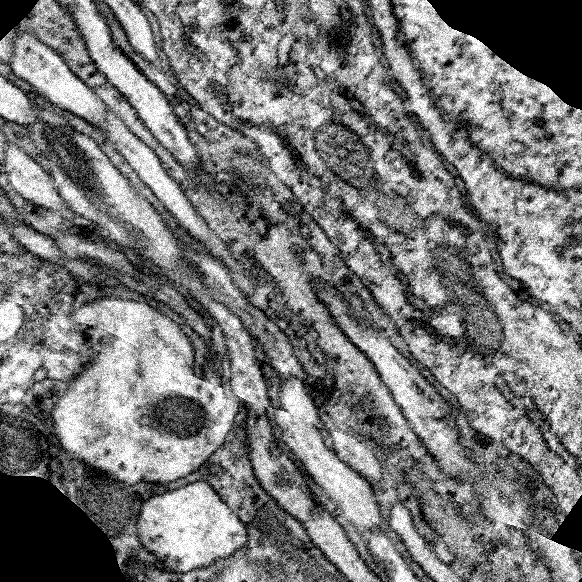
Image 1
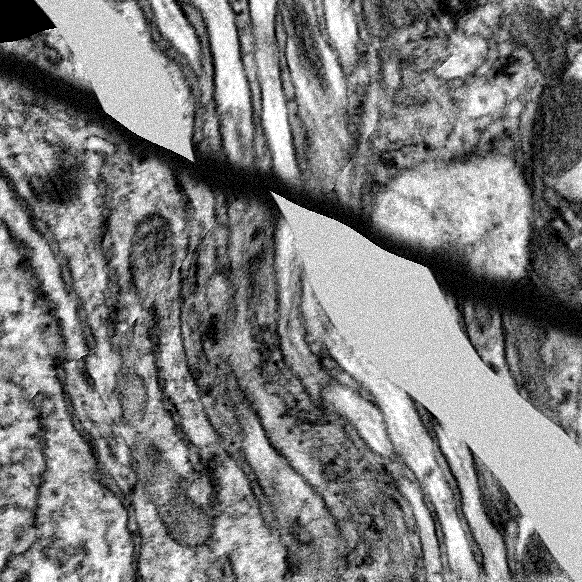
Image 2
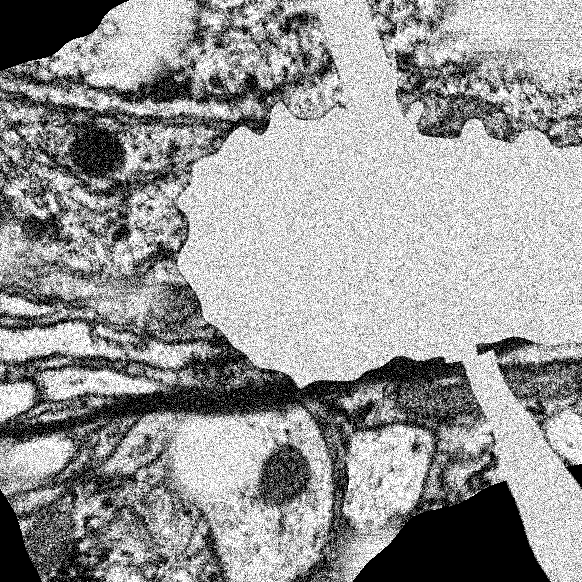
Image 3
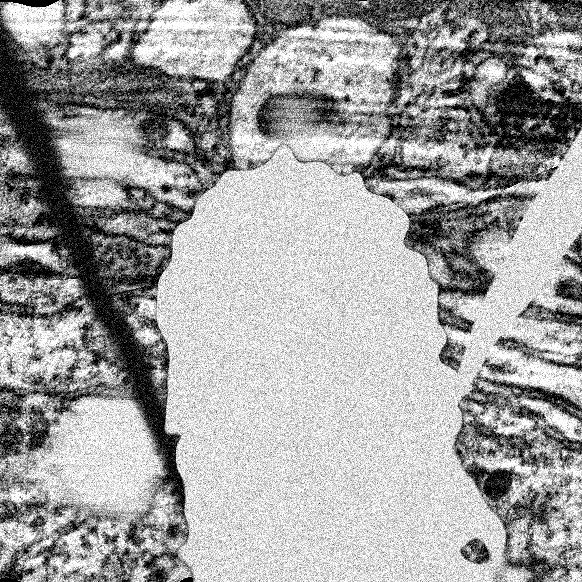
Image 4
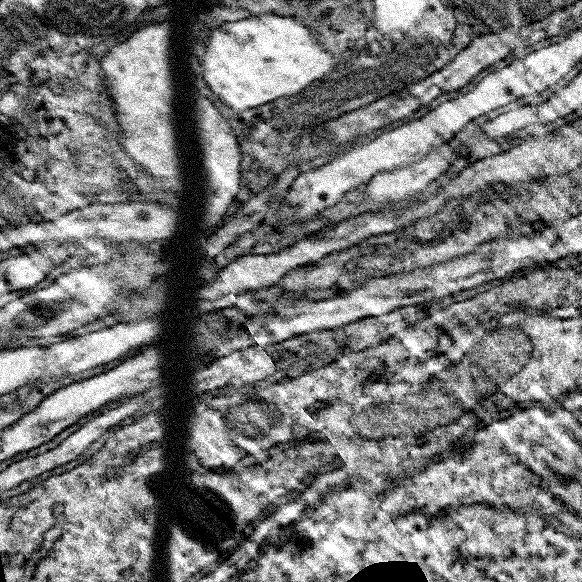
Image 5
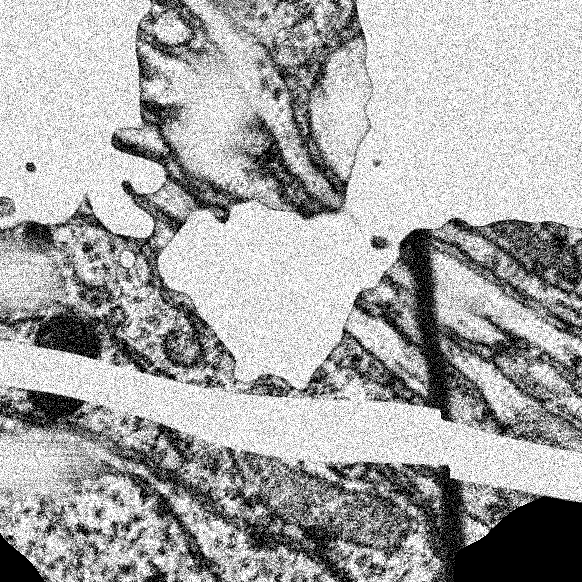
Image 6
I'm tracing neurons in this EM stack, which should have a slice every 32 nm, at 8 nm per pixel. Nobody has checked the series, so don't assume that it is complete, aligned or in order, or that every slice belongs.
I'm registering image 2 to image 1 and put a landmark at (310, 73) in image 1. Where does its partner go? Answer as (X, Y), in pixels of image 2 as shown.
(106, 178)

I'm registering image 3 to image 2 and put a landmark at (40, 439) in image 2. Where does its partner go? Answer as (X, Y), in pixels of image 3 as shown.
(292, 78)

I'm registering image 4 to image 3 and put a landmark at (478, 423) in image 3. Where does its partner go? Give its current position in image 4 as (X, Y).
(83, 58)

